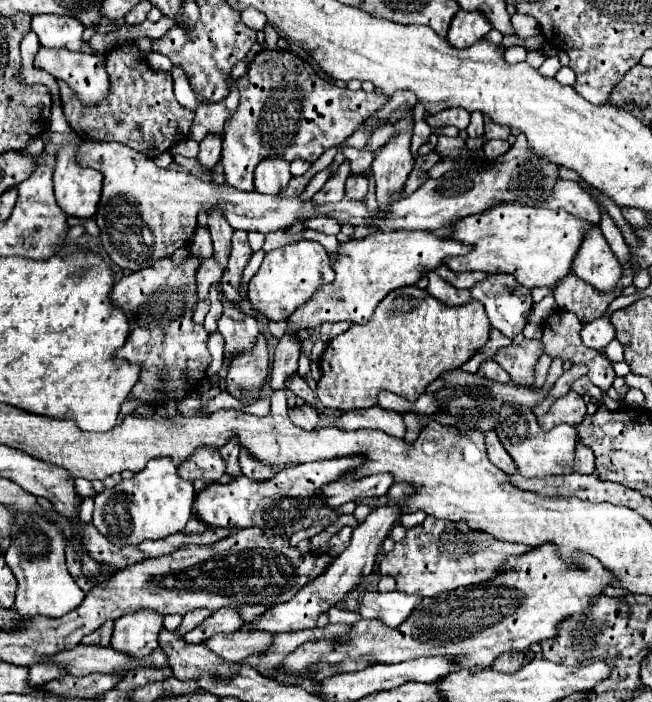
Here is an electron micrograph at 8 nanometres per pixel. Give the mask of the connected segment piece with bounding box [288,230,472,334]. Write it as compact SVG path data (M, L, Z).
M430 230L374 232L362 240L350 240L346 244L340 244L338 260L332 262L332 268L336 272L334 282L320 286L314 296L288 318L290 330L296 334L300 328L312 328L320 326L322 322L338 320L366 324L372 318L372 312L376 310L380 300L392 290L416 284L424 274L442 266L448 258L468 254L470 250L470 244L452 238L440 238Z

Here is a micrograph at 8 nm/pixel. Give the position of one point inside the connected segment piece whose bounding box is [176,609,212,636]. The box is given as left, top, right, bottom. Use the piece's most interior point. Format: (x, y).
(196, 616)

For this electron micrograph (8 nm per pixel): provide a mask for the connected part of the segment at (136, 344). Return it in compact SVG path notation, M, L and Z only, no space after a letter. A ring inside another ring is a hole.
M170 258L158 260L150 268L132 272L118 280L112 288L112 302L120 304L130 318L130 334L126 346L116 356L142 364L140 380L130 392L130 398L140 398L146 404L164 404L164 400L180 400L206 378L210 352L206 348L208 332L192 322L196 306L196 270L198 260L188 258L180 266L172 266Z

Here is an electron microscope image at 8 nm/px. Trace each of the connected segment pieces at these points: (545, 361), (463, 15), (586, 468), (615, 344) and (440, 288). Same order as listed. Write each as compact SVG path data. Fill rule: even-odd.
M542 354L542 356L540 356L540 360L538 360L538 376L536 376L536 384L532 384L530 388L538 390L538 388L544 384L546 374L548 374L548 368L550 368L550 362L552 362L552 358L550 358L548 354Z
M460 10L452 24L450 24L450 32L448 32L448 42L456 48L468 48L474 42L482 40L488 32L490 32L490 22L482 12L466 12Z
M578 442L576 444L576 460L574 460L574 472L578 474L592 474L594 472L594 454L592 450Z
M612 340L606 348L606 358L612 362L622 362L624 360L624 346L618 340Z
M436 272L428 274L428 292L444 304L464 304L470 300L470 290L458 290L446 280L440 280Z

